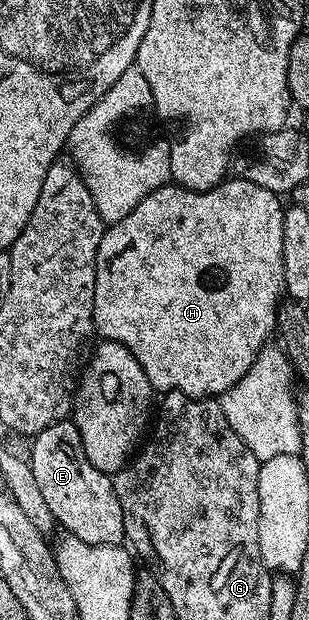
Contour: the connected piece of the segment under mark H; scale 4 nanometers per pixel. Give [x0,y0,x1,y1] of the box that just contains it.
[94,176,286,398]

